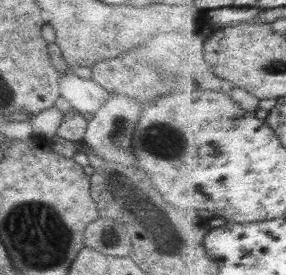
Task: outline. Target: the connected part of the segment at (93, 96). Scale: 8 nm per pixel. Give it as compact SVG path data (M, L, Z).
M70 71L59 76L59 95L74 111L94 114L98 107L111 98L111 94L89 79L77 77Z

